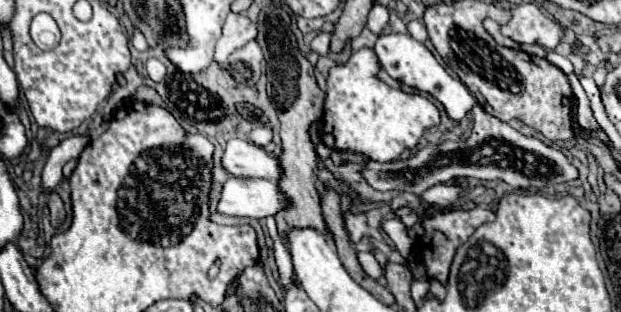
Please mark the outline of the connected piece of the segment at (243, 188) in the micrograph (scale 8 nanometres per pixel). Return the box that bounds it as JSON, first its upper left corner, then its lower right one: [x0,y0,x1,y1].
[217,178,285,218]

